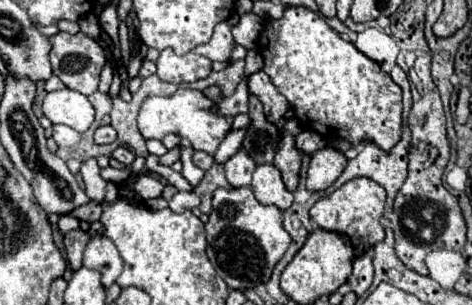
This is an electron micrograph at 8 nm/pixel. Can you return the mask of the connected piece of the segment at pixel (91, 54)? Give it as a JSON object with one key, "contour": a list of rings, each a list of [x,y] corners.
{"contour":[[[58,31],[56,35],[50,37],[50,63],[52,63],[52,71],[54,75],[68,87],[74,89],[82,95],[92,95],[98,89],[98,79],[100,79],[100,71],[104,69],[108,57],[106,51],[100,47],[98,39],[84,35],[82,31],[76,35],[70,35],[66,31]]]}

